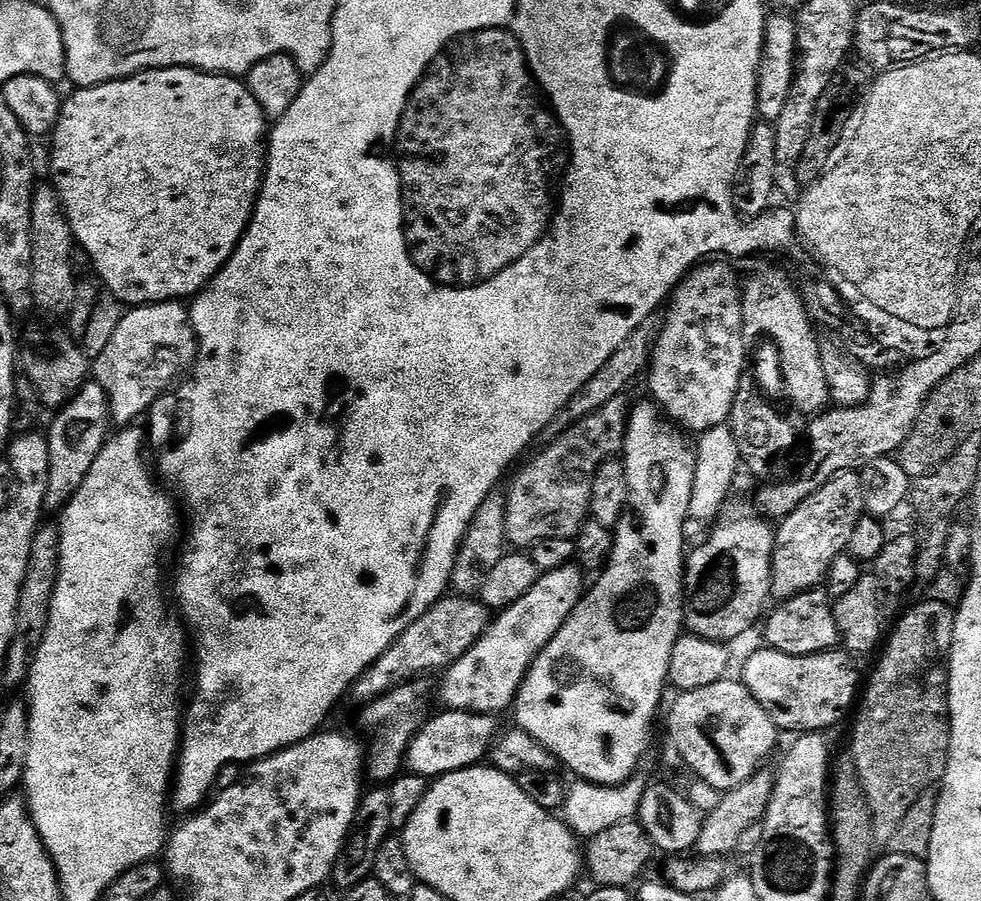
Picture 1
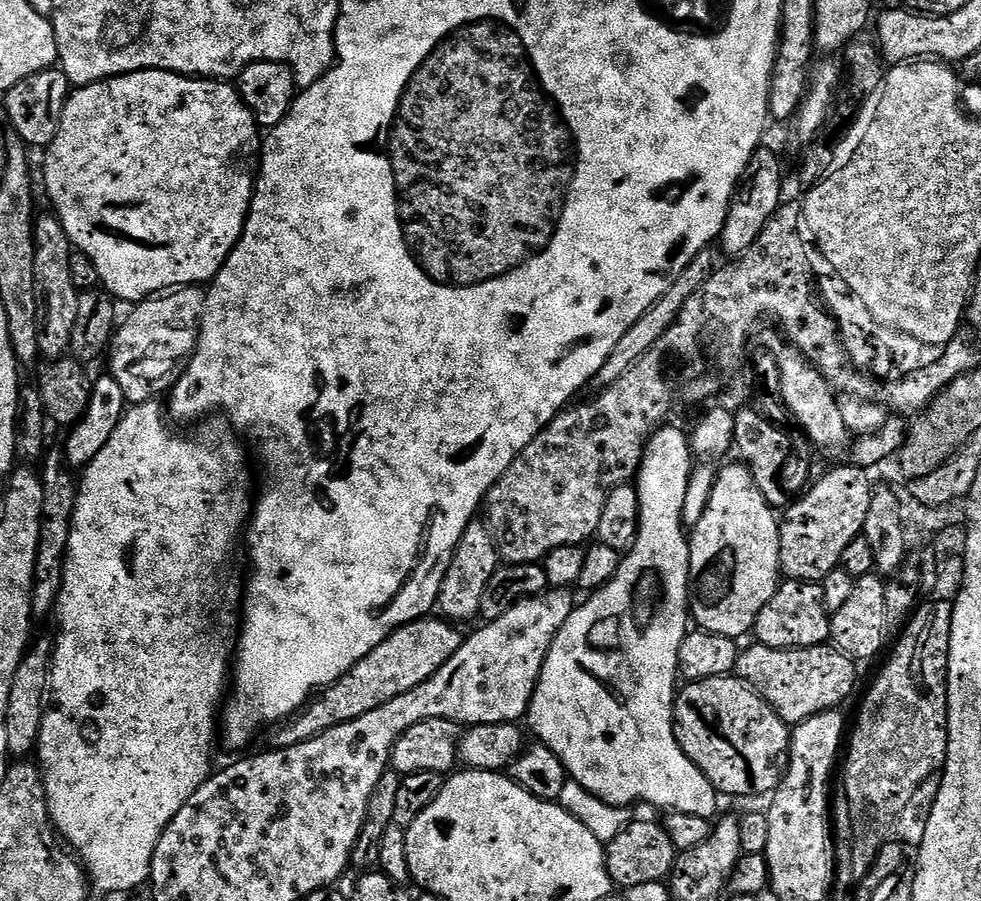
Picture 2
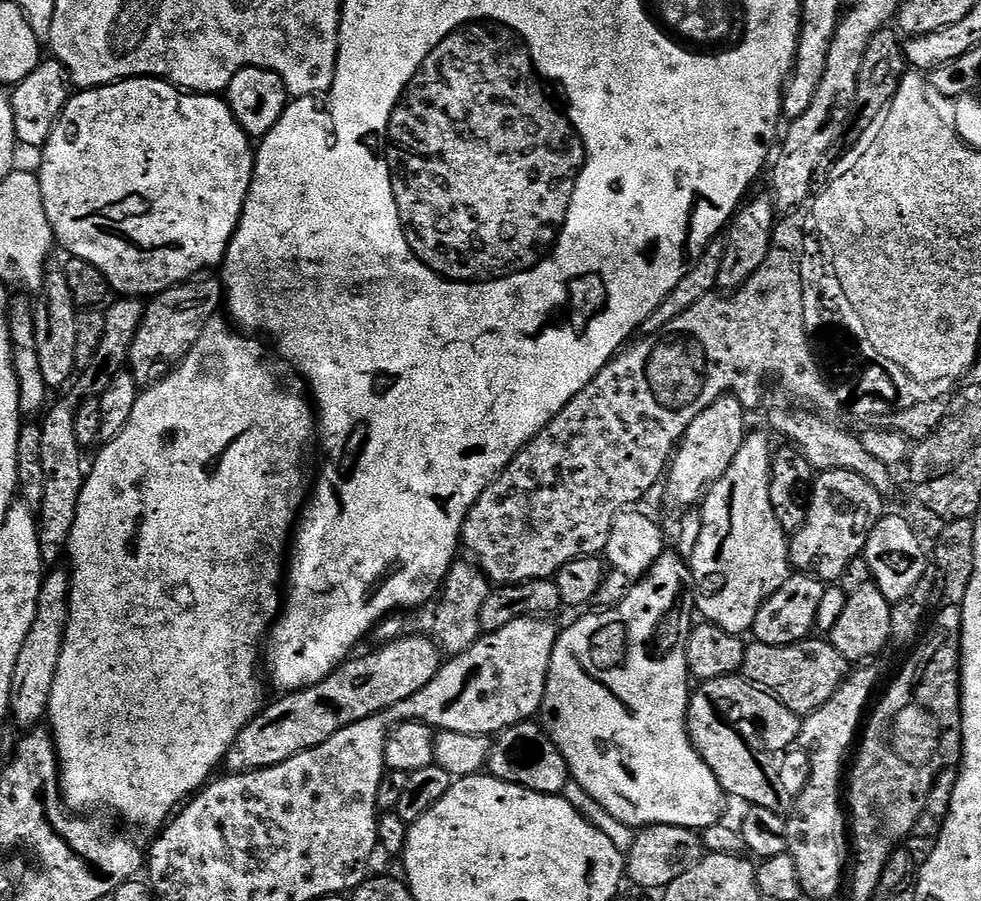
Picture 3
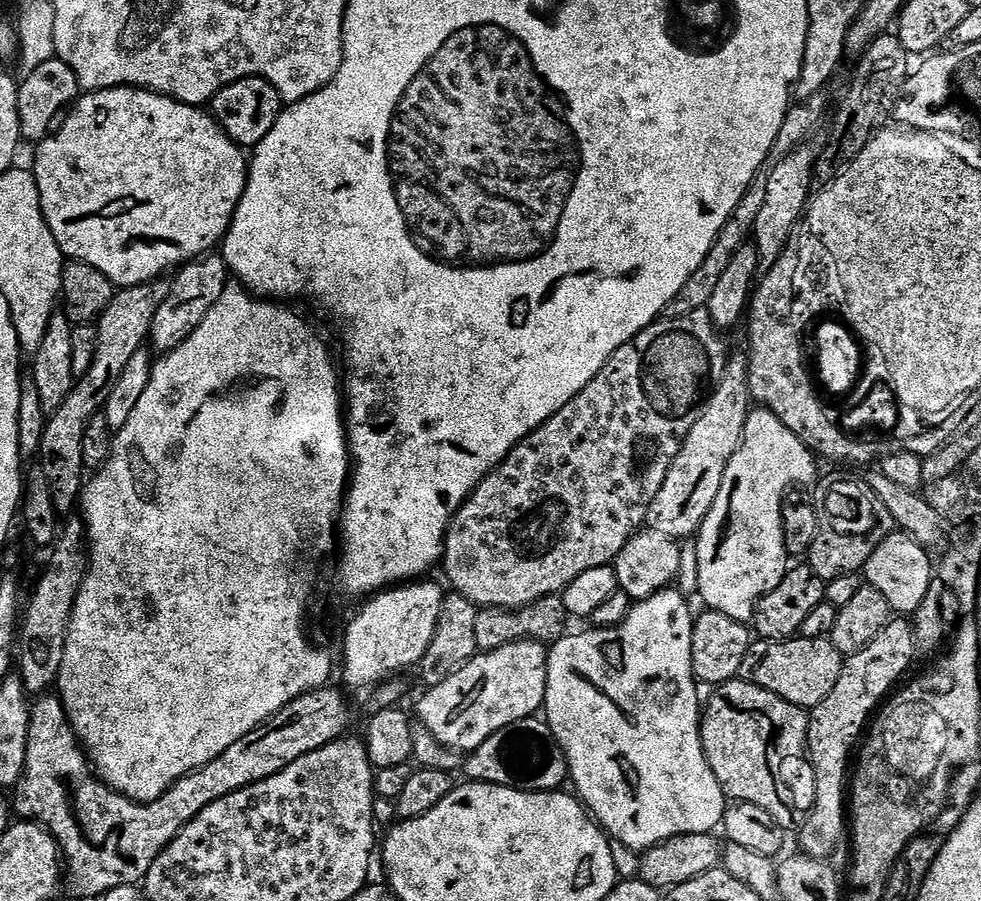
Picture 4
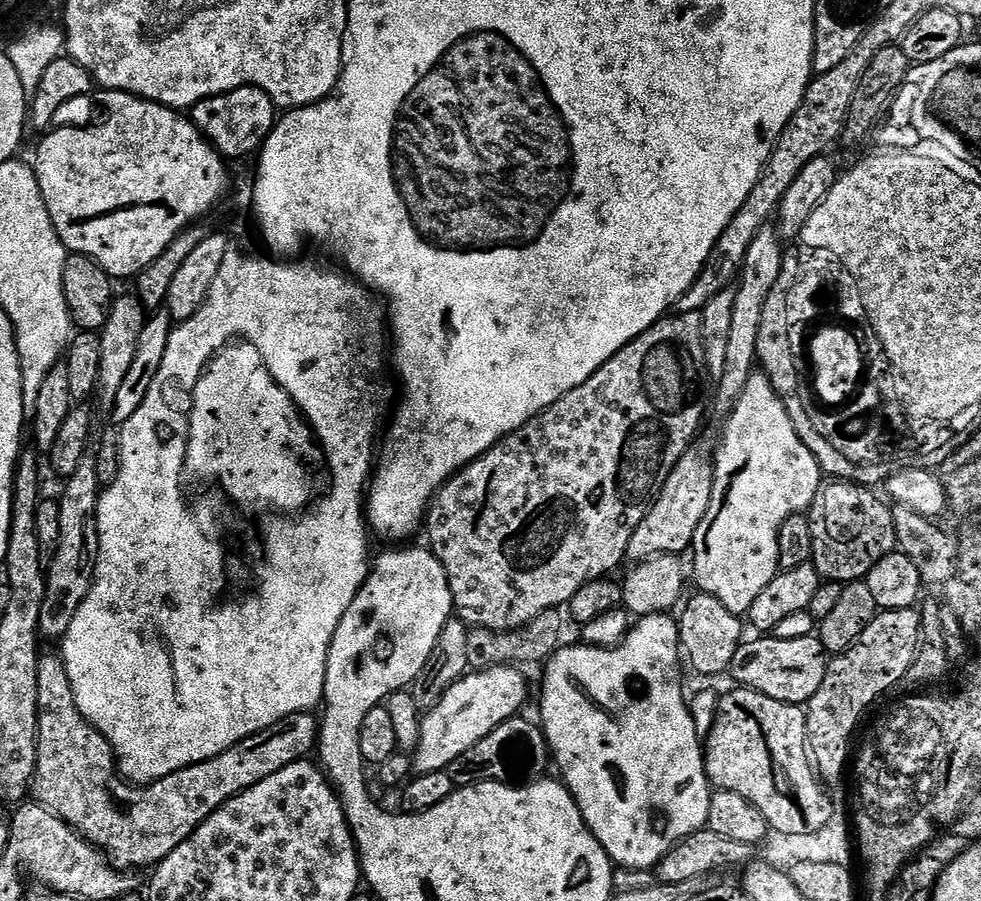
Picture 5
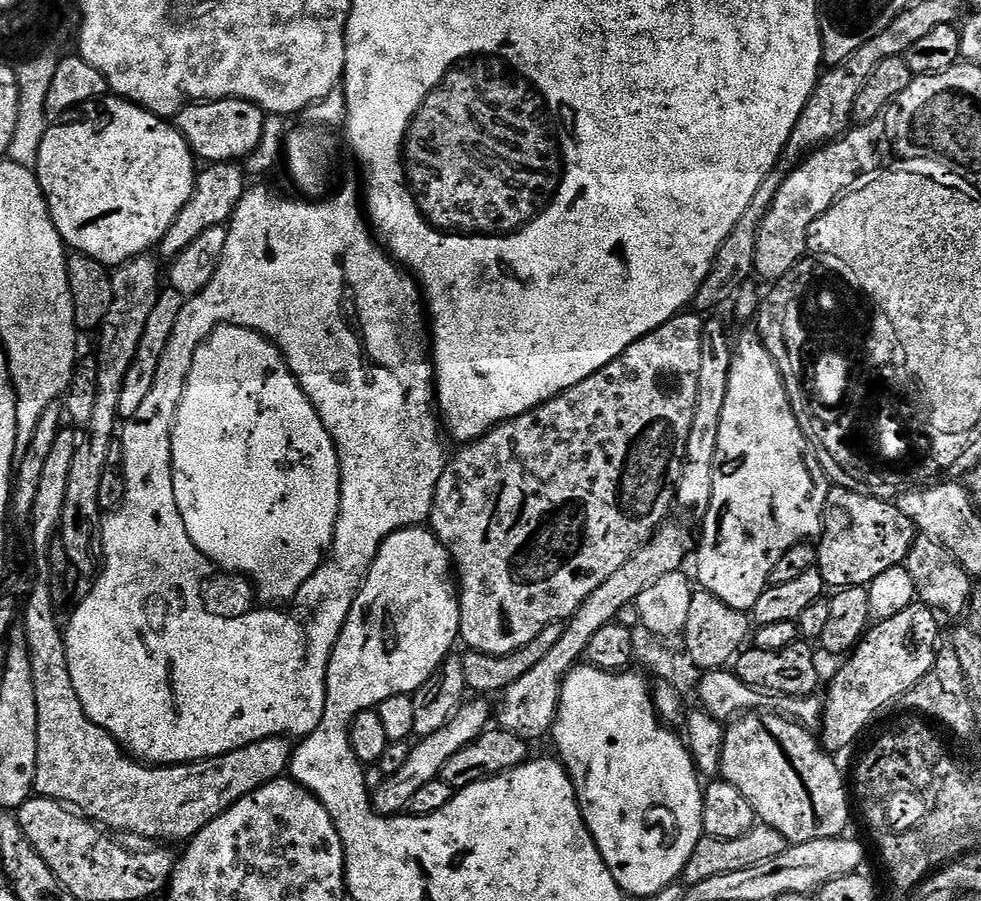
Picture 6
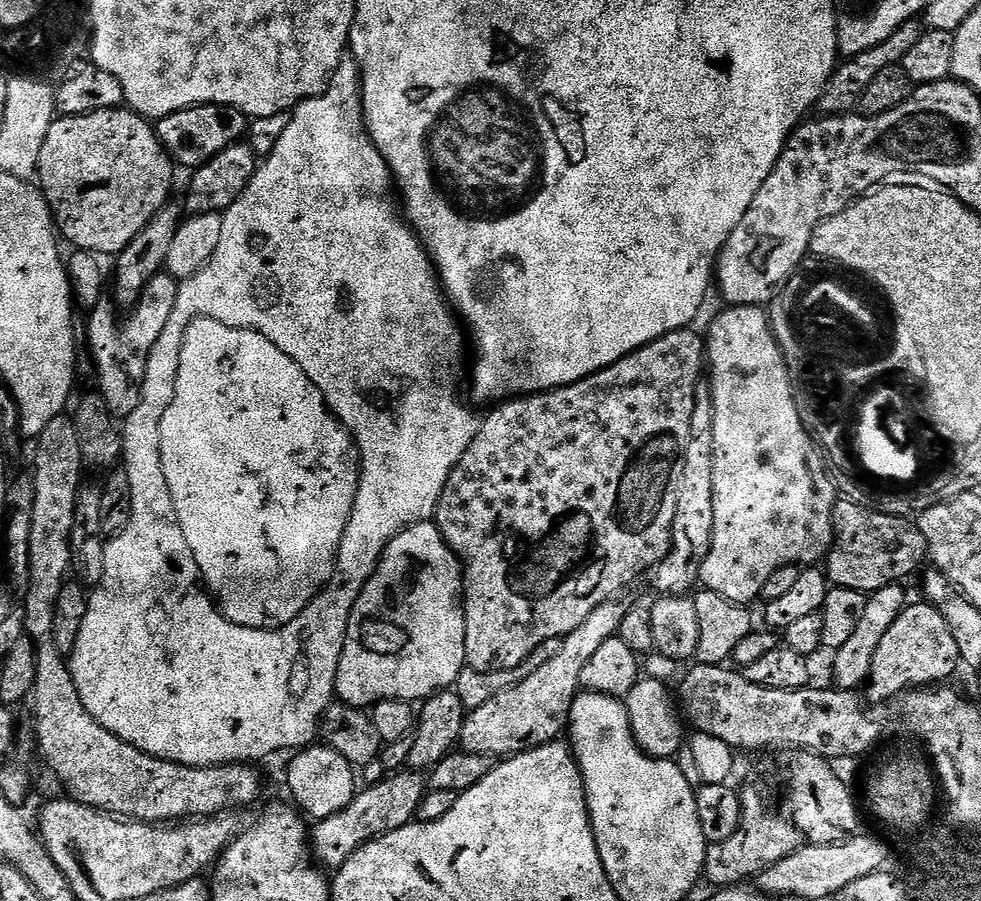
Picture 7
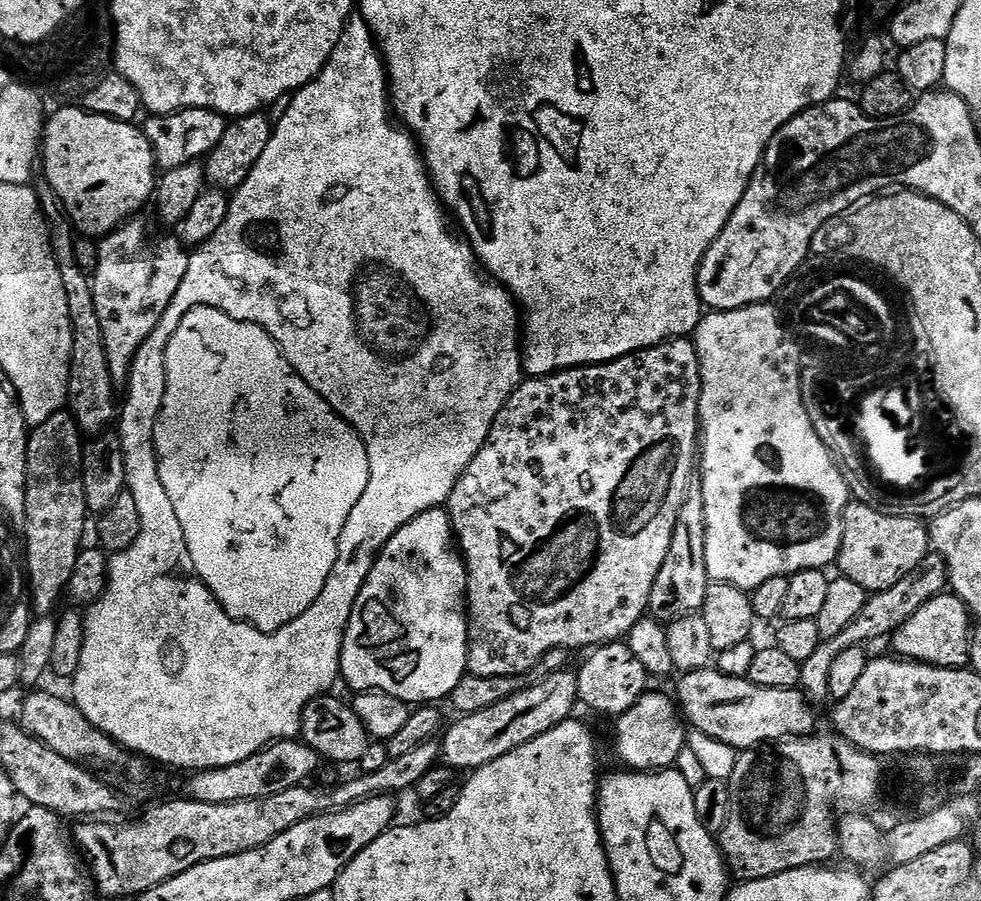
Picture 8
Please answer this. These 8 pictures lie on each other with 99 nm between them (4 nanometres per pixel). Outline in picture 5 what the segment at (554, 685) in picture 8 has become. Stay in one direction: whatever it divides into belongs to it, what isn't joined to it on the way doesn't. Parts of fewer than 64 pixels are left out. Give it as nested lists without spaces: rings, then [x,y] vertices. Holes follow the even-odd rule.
[[[696,450],[685,452],[683,458],[674,466],[670,478],[666,478],[646,518],[642,518],[638,530],[634,530],[627,559],[632,560],[633,565],[638,565],[652,556],[687,553],[698,534],[698,526],[702,526],[702,518],[706,518],[706,510],[710,510],[715,478],[716,469],[711,459],[703,460]]]

